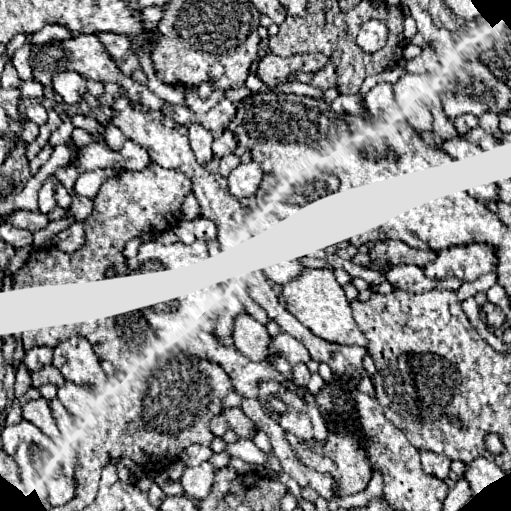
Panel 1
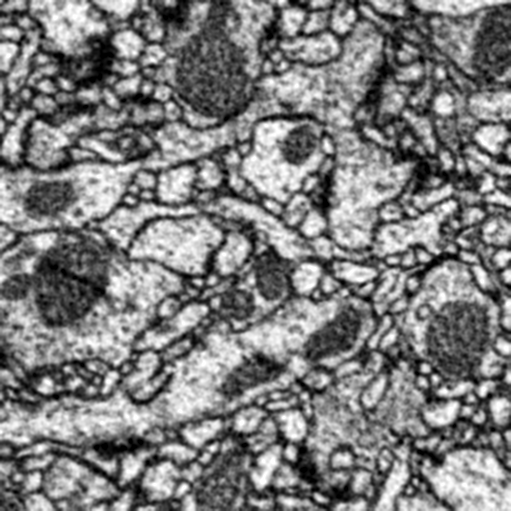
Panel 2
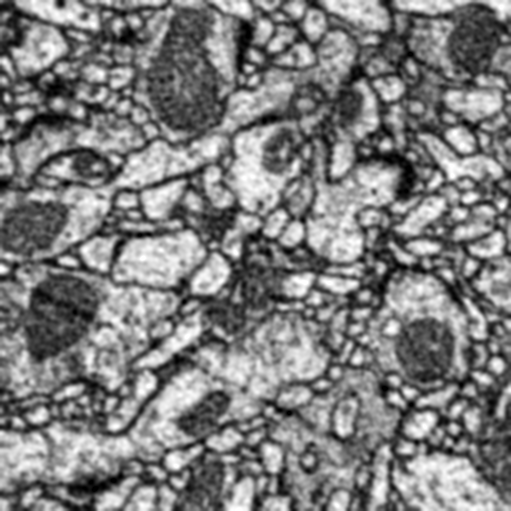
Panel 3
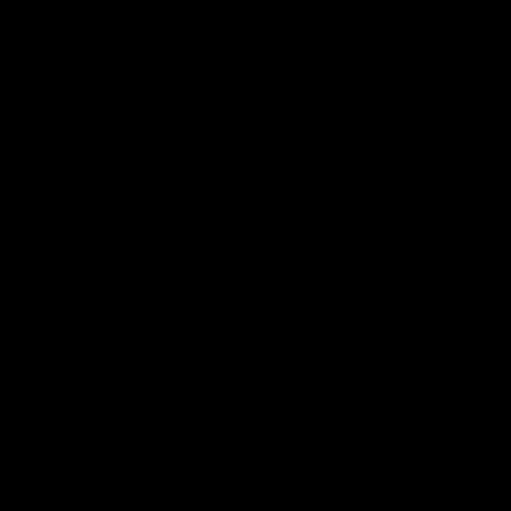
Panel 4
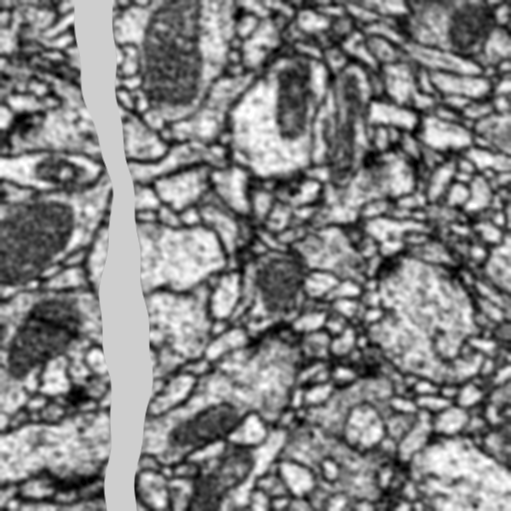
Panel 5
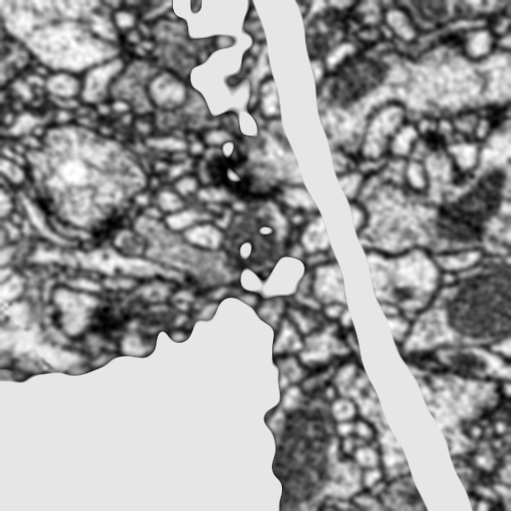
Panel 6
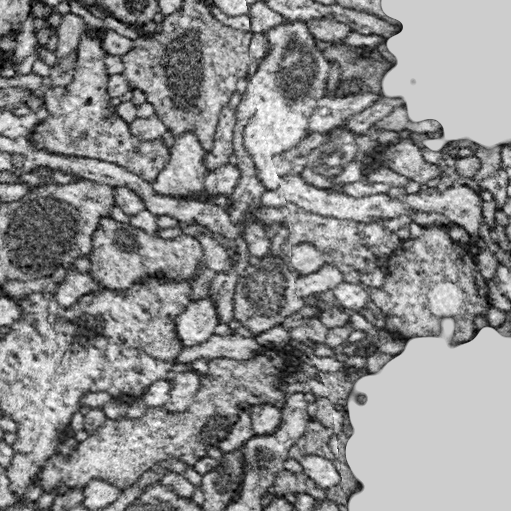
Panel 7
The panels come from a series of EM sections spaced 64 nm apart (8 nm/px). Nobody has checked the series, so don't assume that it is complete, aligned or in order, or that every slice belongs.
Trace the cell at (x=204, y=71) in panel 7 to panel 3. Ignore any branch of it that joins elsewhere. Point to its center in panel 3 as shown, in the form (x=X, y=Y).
(x=187, y=57)

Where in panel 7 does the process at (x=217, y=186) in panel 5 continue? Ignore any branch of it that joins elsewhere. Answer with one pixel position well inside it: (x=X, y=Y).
(x=225, y=181)

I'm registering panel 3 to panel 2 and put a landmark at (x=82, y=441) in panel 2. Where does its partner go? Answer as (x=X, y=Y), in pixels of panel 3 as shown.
(x=59, y=480)

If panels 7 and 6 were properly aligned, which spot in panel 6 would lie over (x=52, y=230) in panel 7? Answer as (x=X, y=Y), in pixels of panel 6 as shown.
(x=480, y=306)

